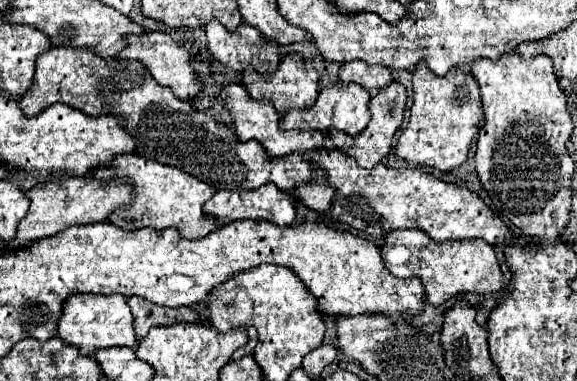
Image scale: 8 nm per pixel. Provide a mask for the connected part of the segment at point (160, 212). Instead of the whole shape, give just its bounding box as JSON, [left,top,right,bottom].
[91,154,217,240]

